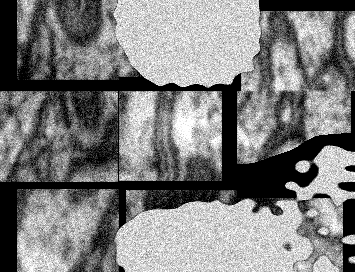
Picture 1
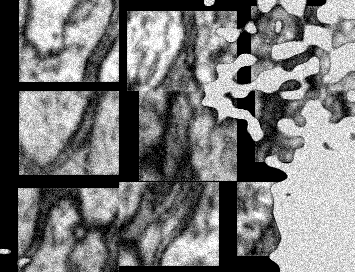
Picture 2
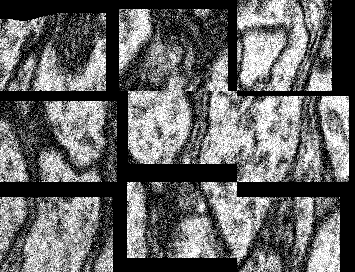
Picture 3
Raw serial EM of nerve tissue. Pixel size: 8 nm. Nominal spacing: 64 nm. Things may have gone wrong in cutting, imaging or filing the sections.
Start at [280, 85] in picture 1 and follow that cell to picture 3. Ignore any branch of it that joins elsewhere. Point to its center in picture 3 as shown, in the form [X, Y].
[69, 214]

